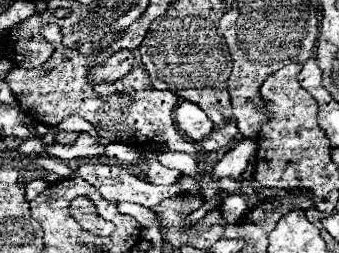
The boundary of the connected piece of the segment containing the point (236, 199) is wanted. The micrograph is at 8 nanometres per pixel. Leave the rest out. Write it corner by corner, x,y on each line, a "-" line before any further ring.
230,194
222,200
222,216
224,220
228,220
230,224
236,224
244,218
244,214
248,212
246,208
246,200
240,194

